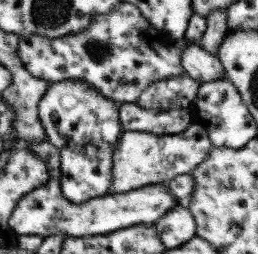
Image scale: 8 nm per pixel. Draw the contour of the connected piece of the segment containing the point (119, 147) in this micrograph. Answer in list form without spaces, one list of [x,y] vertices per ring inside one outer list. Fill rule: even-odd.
[[[192,121],[178,134],[123,131],[113,150],[112,180],[107,194],[125,193],[148,184],[164,183],[179,174],[187,174],[208,156],[213,144],[199,121]]]

